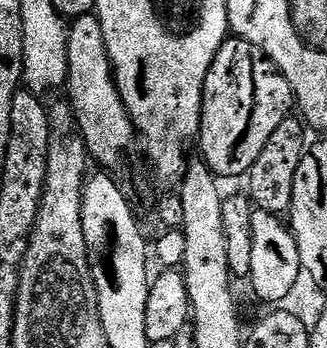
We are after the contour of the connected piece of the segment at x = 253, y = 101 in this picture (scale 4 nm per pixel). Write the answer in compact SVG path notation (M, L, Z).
M226 38L205 81L203 125L199 135L204 162L221 180L248 175L275 128L294 110L293 89L277 65L246 38Z

